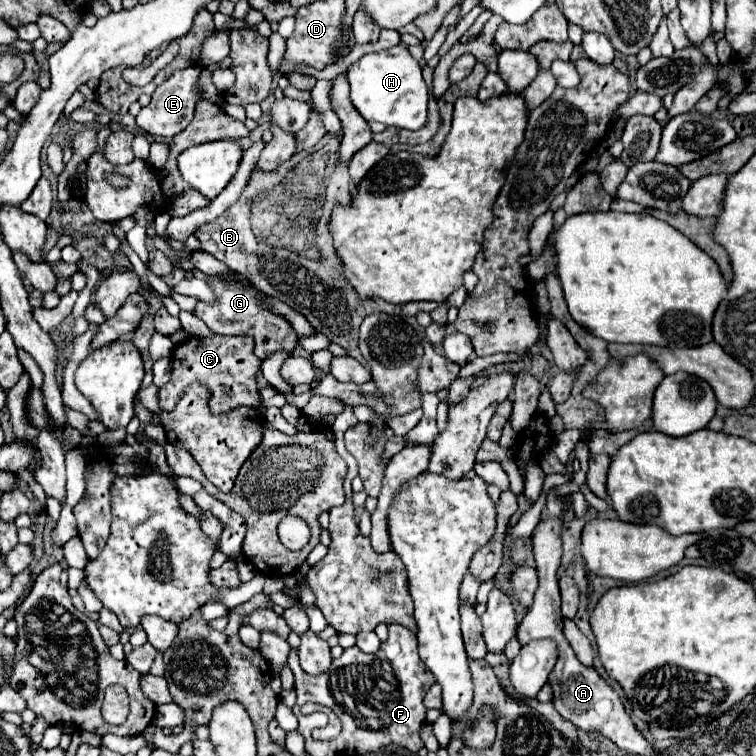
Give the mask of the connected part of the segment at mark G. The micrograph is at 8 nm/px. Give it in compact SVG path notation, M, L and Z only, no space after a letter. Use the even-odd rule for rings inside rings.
M232 274L230 280L224 280L220 276L208 276L208 286L216 294L216 302L208 304L200 300L194 308L194 316L198 316L214 334L222 334L222 336L250 334L256 340L254 352L260 360L270 358L278 350L286 354L294 352L298 344L298 336L294 328L286 318L272 312L272 308L262 300L262 294L248 280L240 278L238 274Z

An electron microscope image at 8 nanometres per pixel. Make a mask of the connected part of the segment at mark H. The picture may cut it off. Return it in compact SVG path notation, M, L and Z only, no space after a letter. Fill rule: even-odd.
M404 44L384 52L362 56L346 72L350 82L350 98L356 110L370 122L382 122L404 130L418 130L428 120L428 88L422 78L420 64L412 58Z

